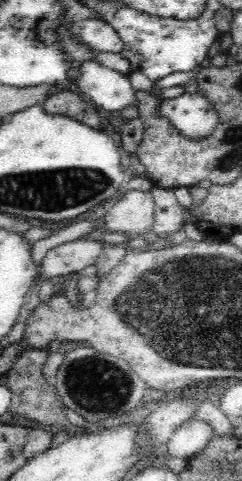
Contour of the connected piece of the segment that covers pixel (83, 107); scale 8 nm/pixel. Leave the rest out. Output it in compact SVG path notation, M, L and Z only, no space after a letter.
M72 91L57 92L48 98L42 104L46 114L64 115L68 118L76 118L78 122L84 122L86 126L100 128L100 116L94 110L97 108L92 102L86 102L78 93Z

